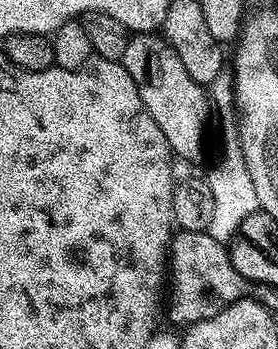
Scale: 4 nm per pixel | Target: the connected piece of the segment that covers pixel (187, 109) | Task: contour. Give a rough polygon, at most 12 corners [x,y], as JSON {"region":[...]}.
{"region":[[156,33],[120,63],[178,159],[199,157],[209,96]]}

